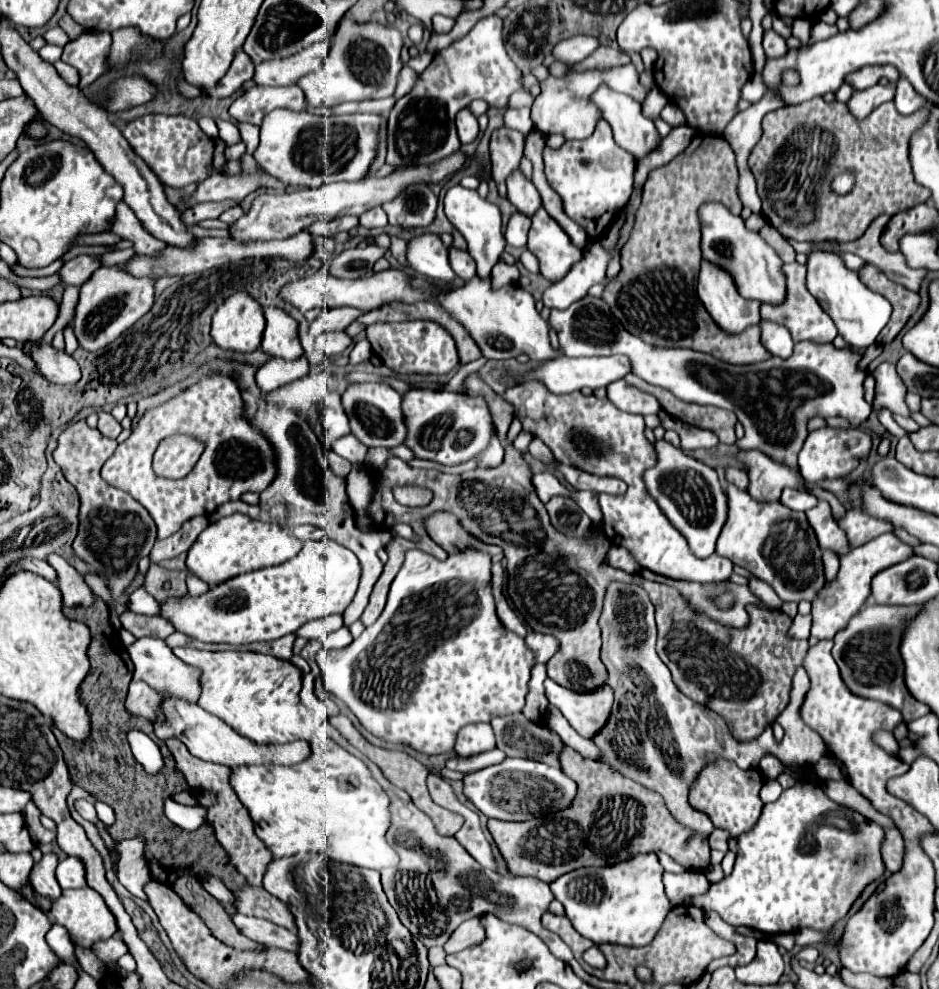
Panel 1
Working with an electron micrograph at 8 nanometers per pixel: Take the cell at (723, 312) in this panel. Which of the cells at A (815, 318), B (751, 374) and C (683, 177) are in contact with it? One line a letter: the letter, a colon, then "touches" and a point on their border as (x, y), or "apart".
A: touches (759, 311)
B: apart
C: touches (708, 311)

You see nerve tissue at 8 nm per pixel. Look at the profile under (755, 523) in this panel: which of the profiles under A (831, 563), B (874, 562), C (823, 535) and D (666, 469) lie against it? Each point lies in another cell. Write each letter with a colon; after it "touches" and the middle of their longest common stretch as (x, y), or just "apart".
A: touches (823, 565)
B: touches (818, 591)
C: touches (813, 531)
D: touches (723, 524)

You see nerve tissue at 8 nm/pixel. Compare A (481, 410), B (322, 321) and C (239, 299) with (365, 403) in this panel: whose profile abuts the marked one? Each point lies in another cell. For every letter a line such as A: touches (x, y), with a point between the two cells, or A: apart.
A: touches (403, 418)
B: apart
C: apart

